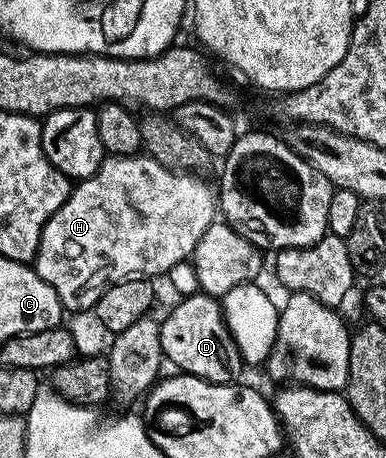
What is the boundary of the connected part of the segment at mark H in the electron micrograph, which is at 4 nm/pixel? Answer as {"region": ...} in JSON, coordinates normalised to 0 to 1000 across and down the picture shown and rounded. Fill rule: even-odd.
{"region":[[[370,332],[345,338],[269,343],[267,356],[251,367],[251,376],[241,384],[212,391],[187,413],[181,428],[168,437],[168,445],[158,445],[158,454],[148,454],[148,463],[137,463],[137,472],[117,489],[117,498],[101,517],[101,539],[96,541],[85,587],[106,603],[106,611],[117,611],[117,620],[127,620],[148,638],[166,679],[233,679],[251,664],[259,646],[293,620],[319,616],[326,607],[399,609],[404,605],[402,598],[430,600],[459,576],[487,570],[503,557],[510,541],[510,524],[521,524],[521,515],[531,515],[531,498],[541,498],[562,476],[560,417],[552,413],[549,400],[544,406],[541,400],[523,397],[516,389],[523,386],[508,384],[495,376],[466,376],[427,367],[417,358],[407,358],[407,349],[383,345],[378,334]]]}

